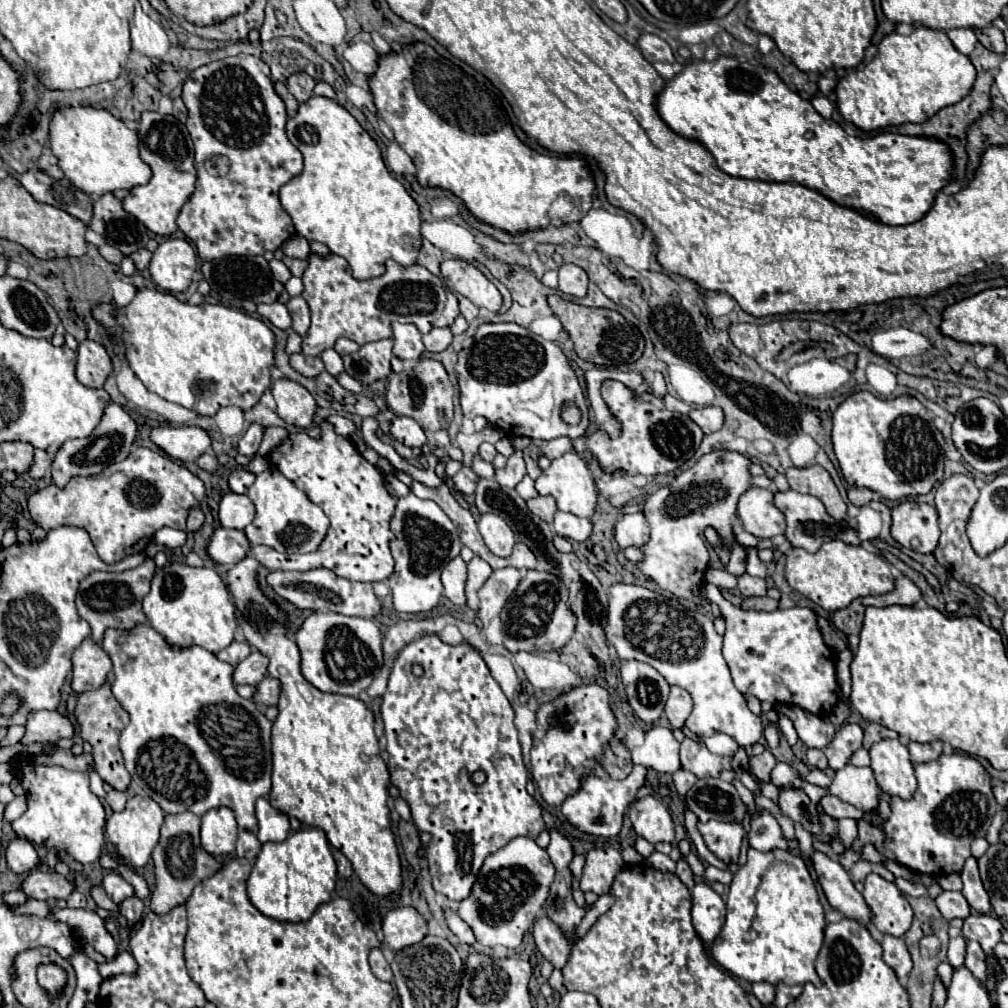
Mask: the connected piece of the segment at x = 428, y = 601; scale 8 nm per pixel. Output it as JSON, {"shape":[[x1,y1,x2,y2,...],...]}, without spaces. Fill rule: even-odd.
{"shape":[[414,493,400,497,390,519,394,539,390,551,394,557,394,571,388,577,394,609,400,613,424,613,438,605,442,595,440,571,442,567,460,553,460,531,450,517,434,503,418,499]]}

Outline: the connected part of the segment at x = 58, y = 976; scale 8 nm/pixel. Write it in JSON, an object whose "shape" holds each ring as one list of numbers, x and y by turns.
{"shape":[[54,964,41,965,38,967,37,979,43,989,57,995,66,984,66,972]]}

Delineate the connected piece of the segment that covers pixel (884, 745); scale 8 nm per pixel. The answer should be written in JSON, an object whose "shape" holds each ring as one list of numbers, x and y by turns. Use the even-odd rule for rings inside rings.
{"shape":[[882,739,870,747,872,771,878,787,900,799,910,799,916,791,914,767,908,749,898,739]]}

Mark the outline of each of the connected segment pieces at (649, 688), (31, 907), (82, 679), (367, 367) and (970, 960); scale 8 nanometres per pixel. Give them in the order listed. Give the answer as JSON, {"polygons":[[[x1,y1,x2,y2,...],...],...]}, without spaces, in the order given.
{"polygons":[[[624,661,620,667,628,703,644,723,656,723,664,711,670,685,648,663]],[[28,899,24,905,14,907,14,911,22,911,28,915,36,915,36,917,52,917,50,905,46,901,38,901,38,899]],[[86,639,72,655,72,689,76,693,98,689,112,671,110,657,100,645]],[[392,339,366,343,356,353,344,357,344,371,362,385,372,385,374,381,386,379,392,373,390,359]],[[968,941,964,967,966,967,968,971,972,971,972,975,974,975,976,979,986,981,986,975,988,975,988,965,986,965,986,957,984,957,982,947,980,947,976,941]]]}

